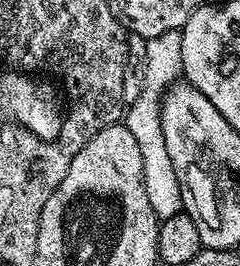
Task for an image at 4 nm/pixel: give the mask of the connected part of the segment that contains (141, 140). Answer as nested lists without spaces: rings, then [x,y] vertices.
[[[174,30],[162,36],[153,36],[145,44],[145,88],[141,96],[125,110],[125,125],[141,148],[141,161],[144,165],[144,184],[149,202],[159,220],[184,213],[183,193],[173,172],[173,160],[169,160],[169,148],[165,146],[165,132],[161,128],[162,97],[165,91],[176,85],[182,75],[181,33]]]

